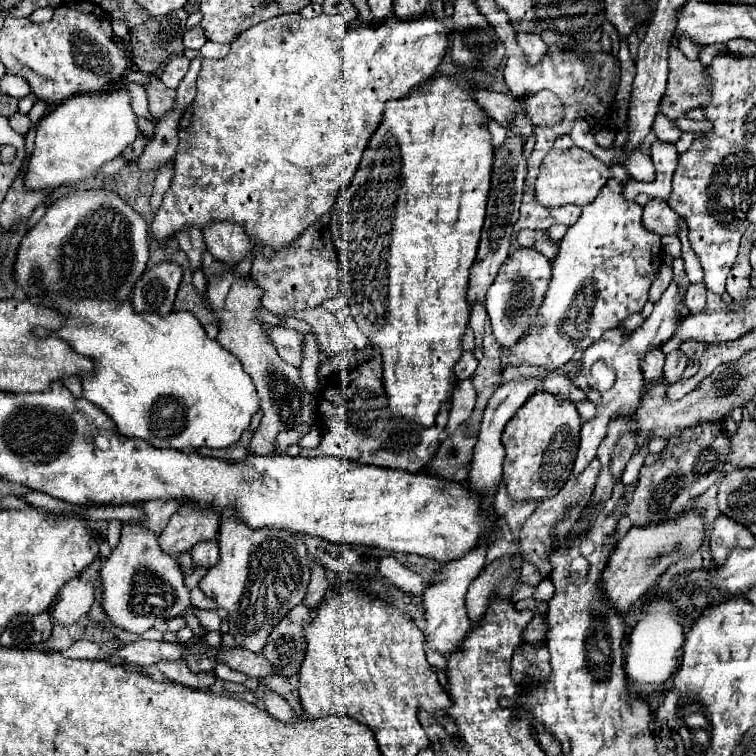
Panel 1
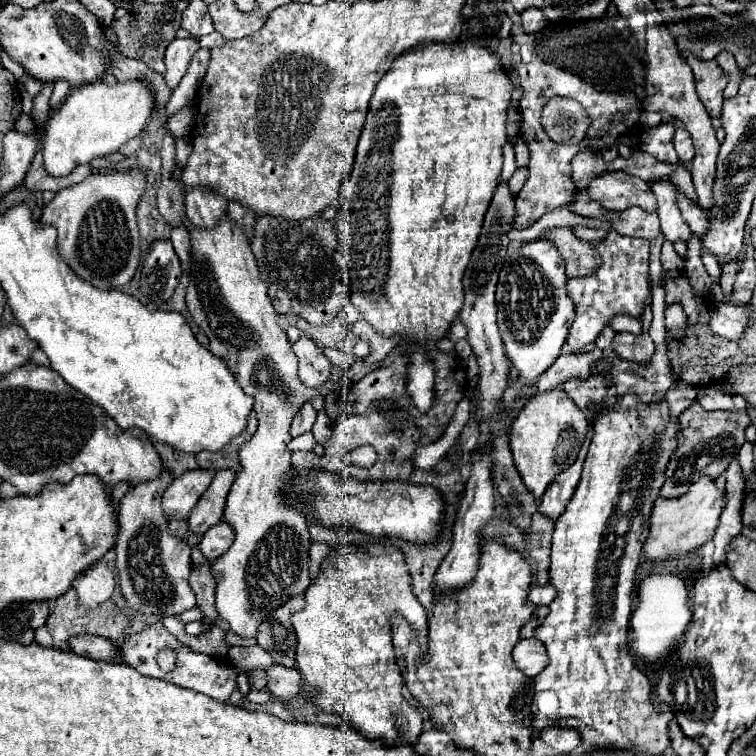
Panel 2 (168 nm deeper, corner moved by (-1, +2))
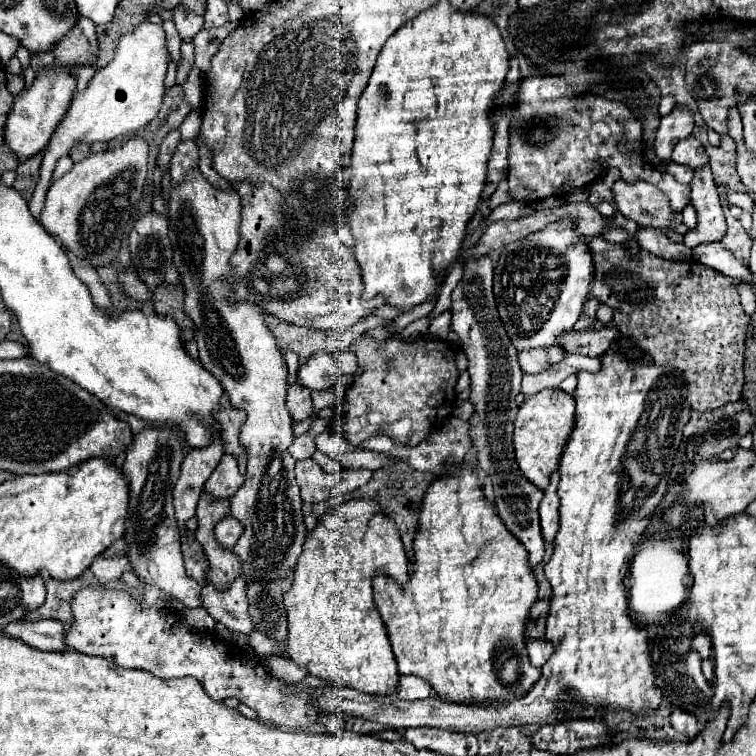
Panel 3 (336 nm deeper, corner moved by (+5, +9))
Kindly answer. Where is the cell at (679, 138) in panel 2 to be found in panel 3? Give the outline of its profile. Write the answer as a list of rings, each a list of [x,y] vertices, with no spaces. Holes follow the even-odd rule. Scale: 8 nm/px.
[[[686,137],[686,139],[676,143],[676,147],[672,151],[672,161],[696,169],[696,167],[700,167],[700,165],[704,165],[708,161],[708,155],[706,155],[704,145],[698,139]]]

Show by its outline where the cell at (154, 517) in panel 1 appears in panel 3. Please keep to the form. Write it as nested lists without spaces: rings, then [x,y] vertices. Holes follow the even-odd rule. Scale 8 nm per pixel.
[[[214,439],[210,447],[192,449],[180,467],[180,477],[174,485],[174,509],[181,535],[187,532],[184,521],[196,515],[196,503],[202,495],[202,487],[210,473],[216,469],[218,461],[222,459],[222,443],[220,439]]]

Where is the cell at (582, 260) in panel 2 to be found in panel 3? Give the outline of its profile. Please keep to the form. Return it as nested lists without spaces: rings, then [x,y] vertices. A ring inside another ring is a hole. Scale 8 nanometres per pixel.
[[[598,235],[586,237],[584,241],[594,261],[590,295],[614,309],[612,323],[624,337],[632,339],[642,351],[646,351],[656,365],[670,365],[682,371],[690,407],[696,411],[706,411],[728,401],[738,401],[744,387],[744,341],[750,317],[744,313],[734,285],[718,271],[696,261],[668,261],[648,251],[642,251],[640,261],[634,261],[628,245],[608,243]]]

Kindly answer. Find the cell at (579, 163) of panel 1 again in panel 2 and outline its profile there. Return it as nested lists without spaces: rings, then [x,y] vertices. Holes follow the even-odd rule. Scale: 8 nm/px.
[[[604,172],[590,182],[588,192],[606,210],[622,212],[630,206],[640,206],[646,212],[658,212],[656,196],[650,186],[638,176],[626,172]]]

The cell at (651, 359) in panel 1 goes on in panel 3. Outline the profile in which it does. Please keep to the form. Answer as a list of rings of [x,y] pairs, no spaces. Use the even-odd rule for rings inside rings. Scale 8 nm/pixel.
[[[606,325],[606,331],[566,331],[566,335],[558,341],[558,345],[566,353],[580,355],[604,355],[614,341],[618,341],[620,333],[614,325]]]

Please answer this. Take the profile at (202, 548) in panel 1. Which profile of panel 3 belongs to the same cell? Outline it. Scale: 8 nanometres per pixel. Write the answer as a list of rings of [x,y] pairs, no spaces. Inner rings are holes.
[[[226,515],[224,519],[220,519],[216,523],[216,527],[214,527],[214,537],[216,537],[216,541],[224,549],[232,549],[240,535],[242,535],[242,525],[234,517],[230,517],[230,515]]]

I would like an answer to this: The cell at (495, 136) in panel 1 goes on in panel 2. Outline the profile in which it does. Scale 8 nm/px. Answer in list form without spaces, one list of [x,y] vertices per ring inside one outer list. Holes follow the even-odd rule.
[[[506,144],[506,148],[504,148],[504,166],[502,166],[502,176],[500,176],[501,182],[508,182],[514,174],[514,170],[516,170],[514,148],[510,144]]]

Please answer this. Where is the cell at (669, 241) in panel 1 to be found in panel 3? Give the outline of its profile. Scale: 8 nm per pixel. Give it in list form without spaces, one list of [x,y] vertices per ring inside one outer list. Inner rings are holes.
[[[710,163],[694,171],[690,187],[690,203],[696,209],[698,223],[694,231],[684,235],[684,245],[696,247],[702,241],[720,241],[726,233],[726,219],[716,193]]]

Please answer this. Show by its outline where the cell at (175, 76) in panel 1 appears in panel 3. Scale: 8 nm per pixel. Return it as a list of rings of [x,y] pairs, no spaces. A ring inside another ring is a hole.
[[[176,7],[174,9],[174,23],[176,23],[176,31],[182,37],[182,41],[190,41],[202,29],[204,19],[198,15],[186,15],[182,11],[182,7]]]

